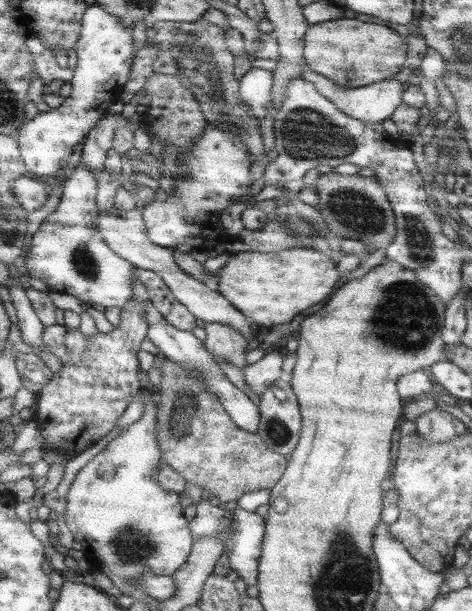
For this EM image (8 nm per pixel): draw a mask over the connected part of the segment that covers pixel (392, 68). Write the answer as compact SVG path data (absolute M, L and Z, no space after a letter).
M335 19L307 26L303 34L302 57L311 71L331 79L340 88L353 89L393 77L405 63L405 43L388 26L357 19Z

